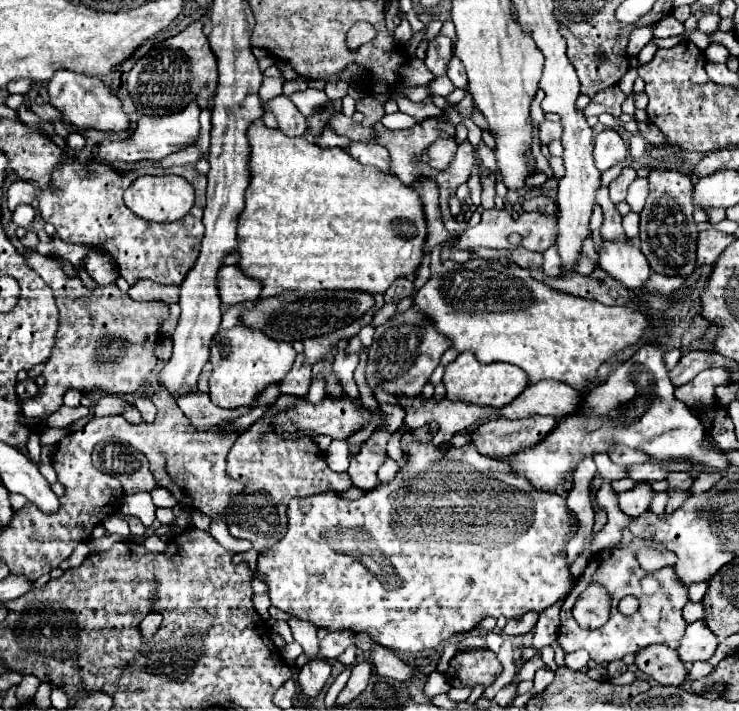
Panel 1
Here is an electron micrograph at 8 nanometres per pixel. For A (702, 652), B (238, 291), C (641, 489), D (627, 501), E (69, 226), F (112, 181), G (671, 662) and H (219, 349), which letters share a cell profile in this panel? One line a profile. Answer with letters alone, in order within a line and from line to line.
A
B
C D
E F
G
H

